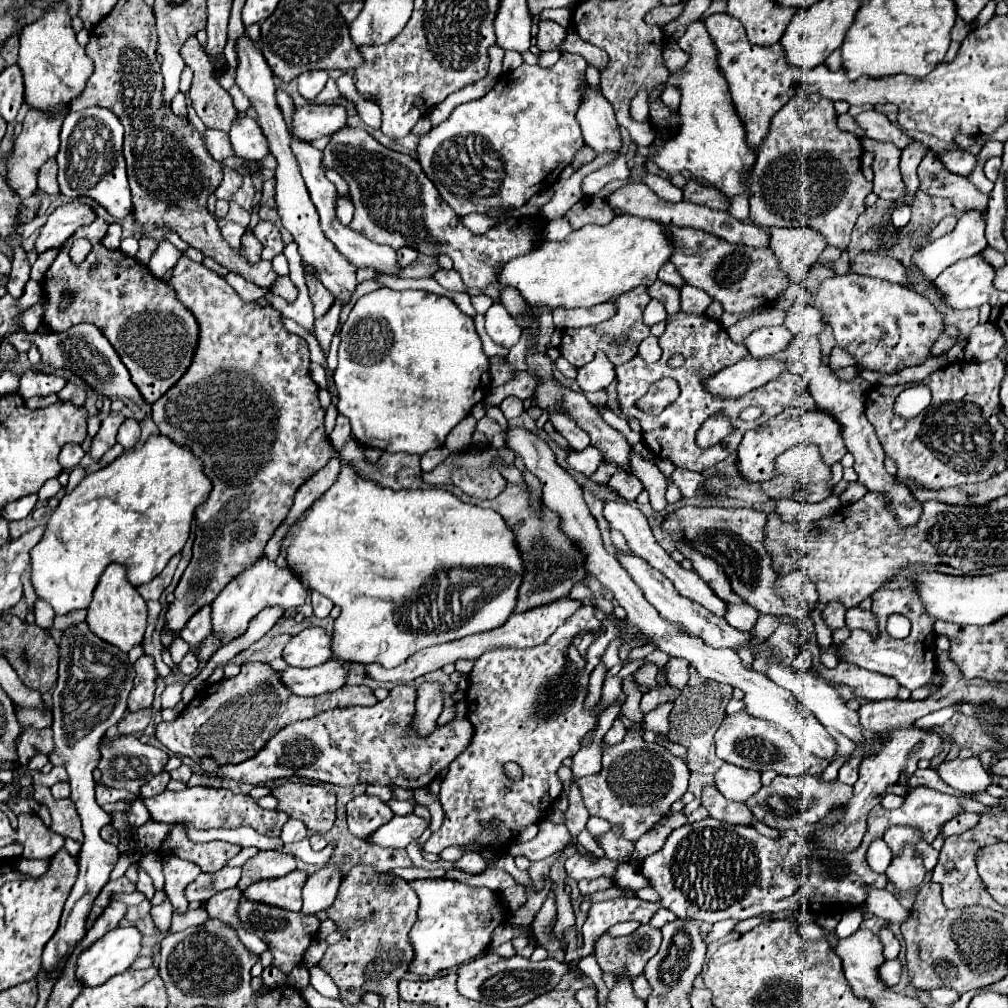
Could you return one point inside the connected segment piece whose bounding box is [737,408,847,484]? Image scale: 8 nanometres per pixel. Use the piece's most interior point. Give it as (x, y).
(756, 454)

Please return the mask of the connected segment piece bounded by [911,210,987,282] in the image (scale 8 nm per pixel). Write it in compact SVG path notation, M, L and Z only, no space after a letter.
M971 210L957 220L953 232L927 244L921 252L911 256L911 262L917 266L919 280L931 282L953 262L969 258L981 252L985 246L985 218L977 210Z

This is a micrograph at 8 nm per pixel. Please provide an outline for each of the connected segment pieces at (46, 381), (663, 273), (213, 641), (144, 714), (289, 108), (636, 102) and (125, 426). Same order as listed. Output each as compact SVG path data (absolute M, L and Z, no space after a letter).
M29 368L21 374L21 386L19 386L19 396L23 400L31 398L31 396L49 396L61 390L61 386L65 386L65 378L63 376L55 376L55 374L45 374L39 372L37 368Z
M665 262L665 264L661 266L661 270L659 270L659 280L667 282L667 284L671 284L671 286L677 286L677 288L681 288L681 286L685 284L685 280L677 274L677 270L675 270L675 266L673 266L671 262Z
M209 634L207 636L207 640L205 640L205 644L201 646L201 652L199 652L199 660L203 662L203 660L207 660L207 658L211 658L219 648L219 640L217 638L213 638L213 634Z
M143 708L135 714L127 714L121 722L119 722L119 734L137 734L141 730L147 728L147 724L151 722L153 714L151 708Z
M279 90L279 92L277 92L277 104L279 104L279 108L281 108L283 116L285 116L285 122L287 122L287 126L291 126L291 114L293 114L295 106L293 106L291 98L289 98L289 96L287 96L283 90Z
M639 90L639 94L633 98L633 102L631 102L633 120L637 120L637 122L645 122L647 120L647 114L649 114L647 98L649 98L649 94L645 90Z
M127 418L127 420L121 424L121 428L119 428L117 442L119 442L119 444L123 444L123 446L129 450L129 448L133 448L133 446L135 446L135 442L139 440L139 436L141 436L139 422L137 422L137 420Z

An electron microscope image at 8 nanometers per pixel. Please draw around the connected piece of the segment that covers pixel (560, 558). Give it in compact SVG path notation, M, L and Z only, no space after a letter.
M507 484L507 488L495 500L473 500L473 498L469 500L483 508L497 510L505 518L509 530L513 530L515 534L517 550L521 554L521 560L525 562L525 576L521 580L515 612L531 610L533 606L543 606L543 602L557 602L557 598L569 596L571 588L577 582L585 580L587 576L585 556L577 550L571 538L565 538L565 534L561 534L561 520L557 518L557 514L553 514L547 506L541 506L541 510L529 506L531 488Z

